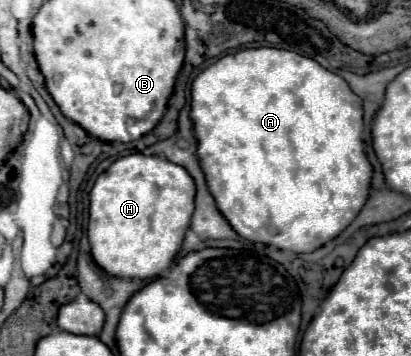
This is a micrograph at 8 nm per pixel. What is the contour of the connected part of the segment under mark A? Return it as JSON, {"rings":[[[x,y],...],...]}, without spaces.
{"rings":[[[250,48],[240,50],[236,54],[222,56],[218,62],[210,64],[206,70],[198,74],[192,82],[192,120],[198,140],[198,158],[200,166],[206,174],[208,188],[218,204],[218,210],[226,216],[230,226],[250,242],[262,242],[268,246],[276,246],[280,250],[288,250],[294,254],[306,254],[322,248],[326,242],[336,238],[342,230],[350,226],[350,222],[358,216],[360,208],[368,200],[370,182],[372,182],[372,164],[368,162],[362,146],[362,128],[364,128],[364,112],[362,98],[356,96],[350,86],[334,72],[322,68],[316,60],[300,56],[296,52],[280,50],[280,48]]]}

